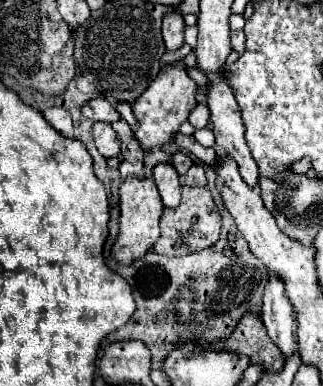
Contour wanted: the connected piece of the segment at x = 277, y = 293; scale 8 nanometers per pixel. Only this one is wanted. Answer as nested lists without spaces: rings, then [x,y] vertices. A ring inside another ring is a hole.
[[[269,274],[267,288],[263,294],[263,306],[261,306],[261,318],[267,326],[267,332],[271,340],[281,348],[281,352],[289,358],[295,352],[295,318],[291,302],[287,300],[283,280]]]

